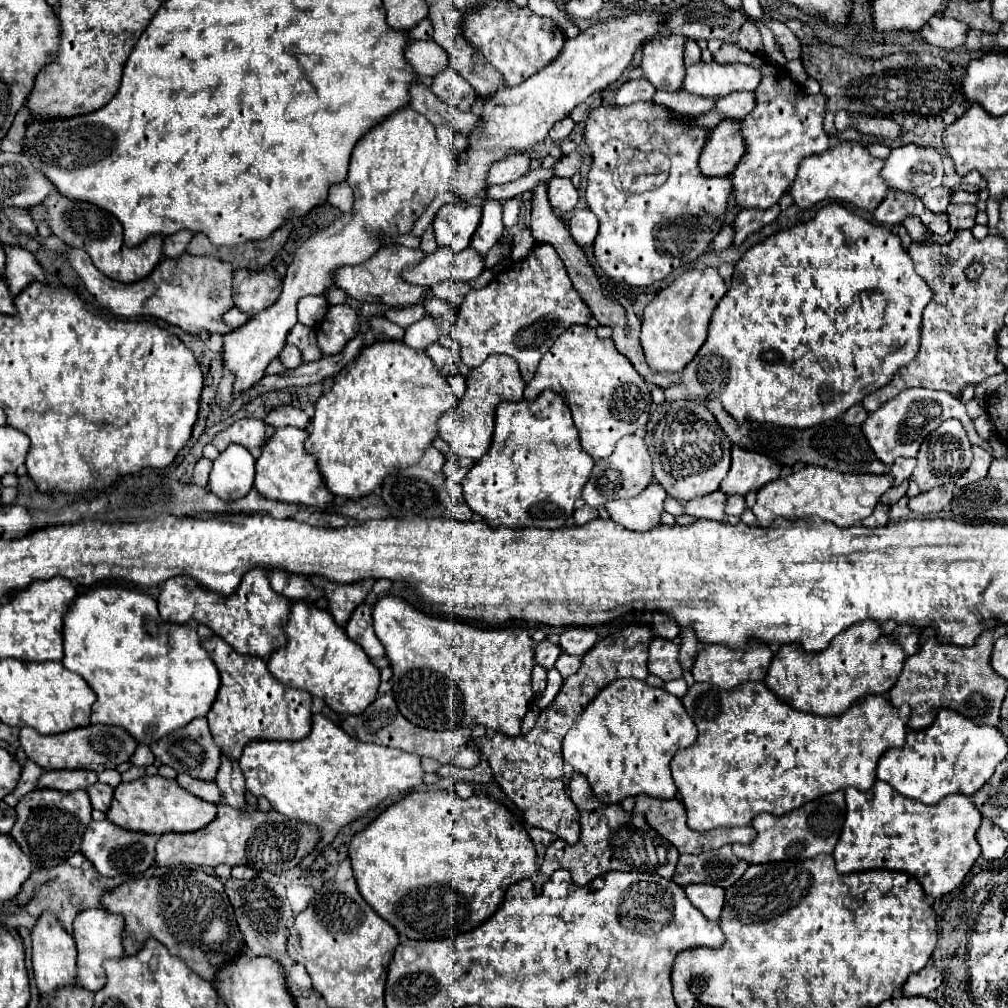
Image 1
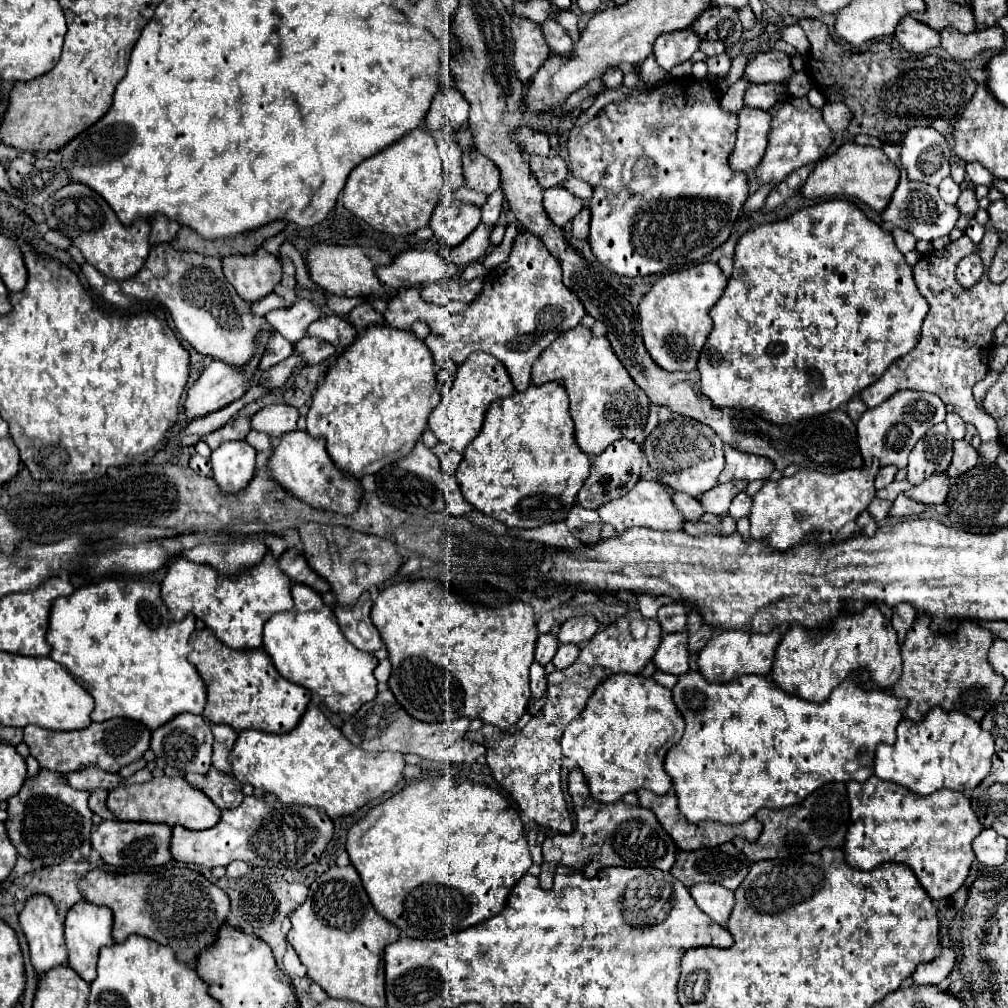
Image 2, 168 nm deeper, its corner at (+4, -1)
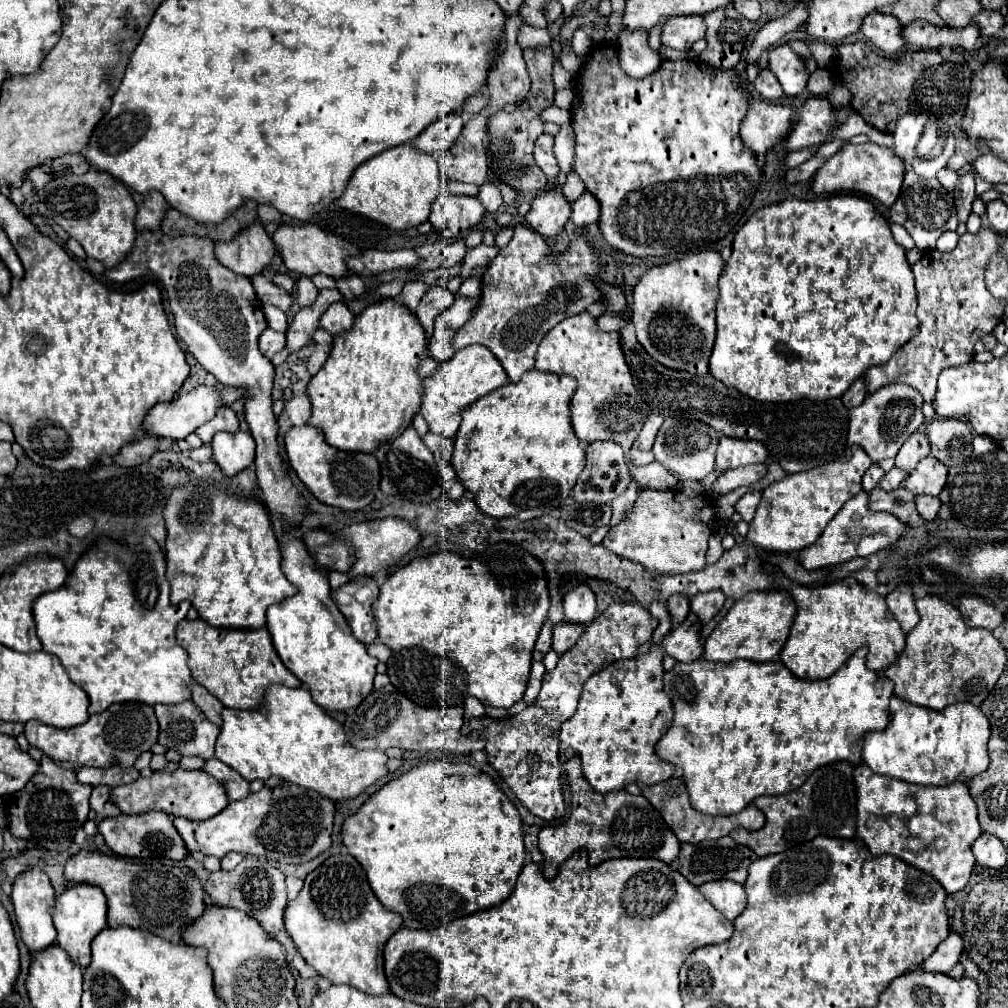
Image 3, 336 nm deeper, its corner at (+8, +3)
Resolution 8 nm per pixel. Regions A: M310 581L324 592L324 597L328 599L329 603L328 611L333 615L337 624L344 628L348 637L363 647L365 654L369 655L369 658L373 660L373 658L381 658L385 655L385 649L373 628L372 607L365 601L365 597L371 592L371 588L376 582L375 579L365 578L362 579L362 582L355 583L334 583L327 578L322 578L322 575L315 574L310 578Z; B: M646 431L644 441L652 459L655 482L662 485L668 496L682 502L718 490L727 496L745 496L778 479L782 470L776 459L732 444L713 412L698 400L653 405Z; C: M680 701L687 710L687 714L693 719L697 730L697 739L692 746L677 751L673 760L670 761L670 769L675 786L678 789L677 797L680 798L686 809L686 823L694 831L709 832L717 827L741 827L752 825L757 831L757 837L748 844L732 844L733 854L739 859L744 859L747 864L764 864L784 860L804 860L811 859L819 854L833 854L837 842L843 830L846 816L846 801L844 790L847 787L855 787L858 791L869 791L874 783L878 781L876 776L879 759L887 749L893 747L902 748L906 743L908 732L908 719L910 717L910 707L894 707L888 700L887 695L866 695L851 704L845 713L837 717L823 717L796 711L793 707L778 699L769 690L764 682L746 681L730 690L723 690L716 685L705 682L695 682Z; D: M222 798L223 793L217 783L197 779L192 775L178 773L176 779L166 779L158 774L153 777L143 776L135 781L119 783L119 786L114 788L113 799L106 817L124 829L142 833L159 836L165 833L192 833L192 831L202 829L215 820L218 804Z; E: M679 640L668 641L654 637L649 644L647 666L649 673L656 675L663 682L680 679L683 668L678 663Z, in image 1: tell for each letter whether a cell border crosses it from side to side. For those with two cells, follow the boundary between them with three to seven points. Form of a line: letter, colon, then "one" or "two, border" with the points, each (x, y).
A: two, border (365, 602), (361, 602), (352, 611), (344, 628)
B: two, border (732, 444), (729, 468), (726, 476), (720, 482), (720, 489)
C: two, border (843, 790), (834, 790), (813, 798), (785, 814), (760, 812), (751, 823)
D: two, border (176, 779), (194, 795), (217, 805)
E: one

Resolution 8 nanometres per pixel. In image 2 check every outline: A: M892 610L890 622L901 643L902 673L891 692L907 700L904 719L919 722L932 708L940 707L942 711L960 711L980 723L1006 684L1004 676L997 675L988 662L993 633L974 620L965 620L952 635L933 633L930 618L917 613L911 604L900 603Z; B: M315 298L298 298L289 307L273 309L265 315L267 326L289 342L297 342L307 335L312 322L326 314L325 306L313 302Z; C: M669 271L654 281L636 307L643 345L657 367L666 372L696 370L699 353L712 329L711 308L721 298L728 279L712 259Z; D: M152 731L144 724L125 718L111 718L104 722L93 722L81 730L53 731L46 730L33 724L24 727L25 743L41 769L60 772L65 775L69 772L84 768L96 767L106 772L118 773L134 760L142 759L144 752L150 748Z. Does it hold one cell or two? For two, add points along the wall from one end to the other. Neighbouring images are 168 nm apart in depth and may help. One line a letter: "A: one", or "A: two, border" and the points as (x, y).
A: two, border (918, 613), (909, 629), (901, 644)
B: one
C: one
D: one

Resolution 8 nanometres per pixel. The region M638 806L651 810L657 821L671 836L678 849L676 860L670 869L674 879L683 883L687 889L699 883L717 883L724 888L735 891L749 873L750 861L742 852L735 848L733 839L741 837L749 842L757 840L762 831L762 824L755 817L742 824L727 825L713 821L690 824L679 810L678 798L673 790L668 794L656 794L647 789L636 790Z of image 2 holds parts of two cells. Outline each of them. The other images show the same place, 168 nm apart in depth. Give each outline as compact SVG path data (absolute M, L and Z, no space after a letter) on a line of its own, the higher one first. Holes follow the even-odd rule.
M647 789L636 790L638 796L638 806L651 810L657 817L657 821L661 823L661 826L671 836L671 839L675 843L678 850L694 851L700 848L710 849L716 848L726 842L732 842L733 839L741 837L749 842L757 840L762 831L762 824L756 820L755 817L743 822L742 824L727 825L713 821L704 821L698 824L690 824L686 820L685 816L679 810L678 798L674 794L673 790L670 790L668 794L656 794Z
M726 842L716 848L700 848L694 851L678 850L676 860L670 869L674 879L683 883L687 889L699 883L717 883L724 888L735 891L749 873L750 861L742 852L735 848L732 842Z

